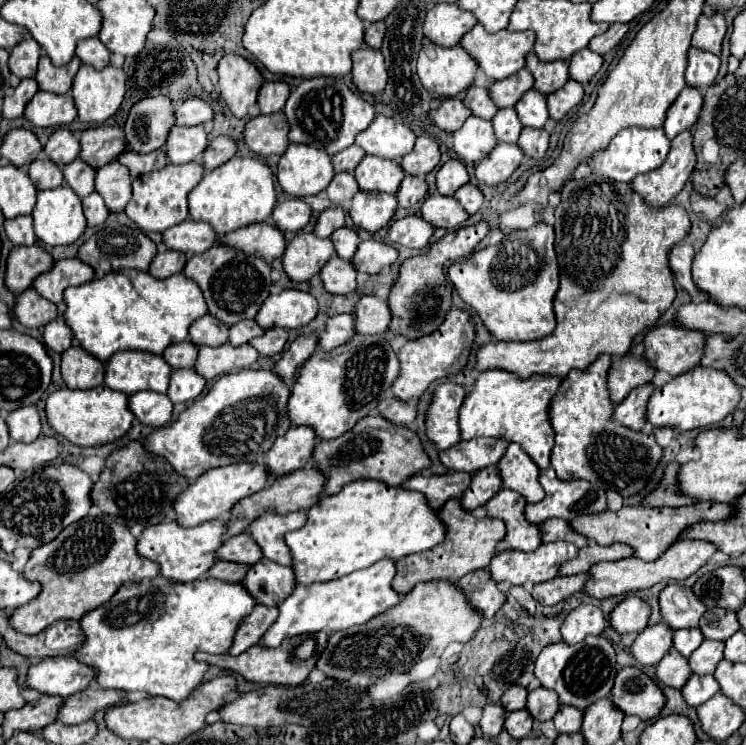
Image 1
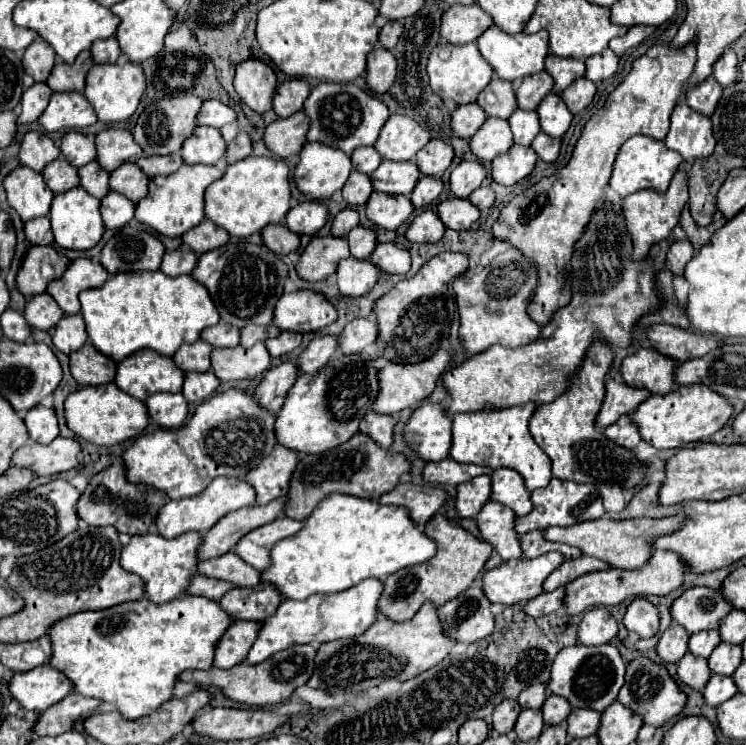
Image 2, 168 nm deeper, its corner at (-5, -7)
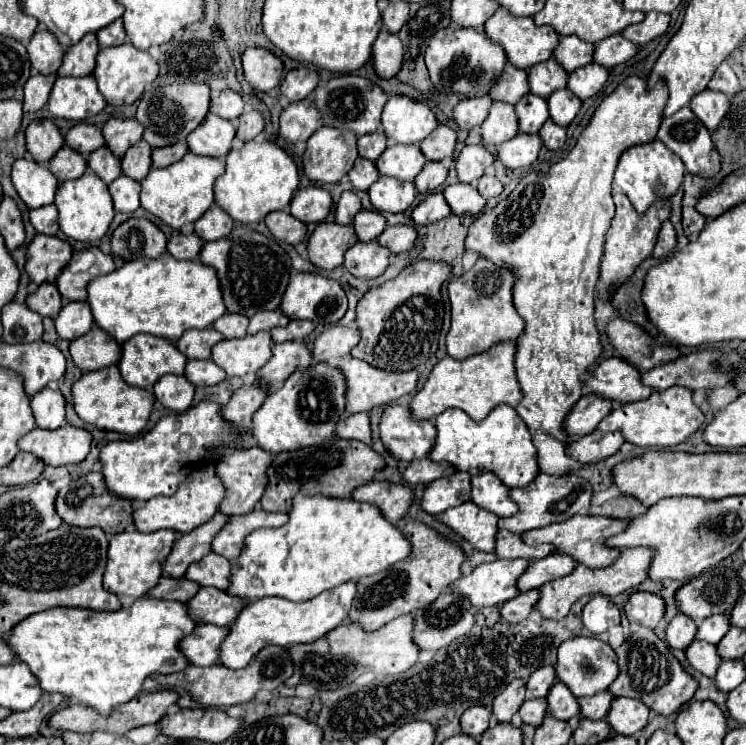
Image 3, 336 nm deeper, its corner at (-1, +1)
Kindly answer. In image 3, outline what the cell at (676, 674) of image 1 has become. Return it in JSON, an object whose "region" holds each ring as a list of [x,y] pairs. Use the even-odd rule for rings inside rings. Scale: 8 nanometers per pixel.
{"region":[[[695,639],[689,647],[687,647],[687,661],[701,671],[707,677],[715,677],[719,665],[721,665],[721,657],[717,653],[717,645],[711,645],[707,641],[699,641]]]}

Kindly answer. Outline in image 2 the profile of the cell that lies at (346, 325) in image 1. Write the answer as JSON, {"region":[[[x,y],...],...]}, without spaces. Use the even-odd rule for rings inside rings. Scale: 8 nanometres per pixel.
{"region":[[[321,335],[315,337],[309,347],[299,355],[299,369],[301,373],[313,373],[317,369],[323,369],[329,359],[337,353],[337,337],[335,335]]]}

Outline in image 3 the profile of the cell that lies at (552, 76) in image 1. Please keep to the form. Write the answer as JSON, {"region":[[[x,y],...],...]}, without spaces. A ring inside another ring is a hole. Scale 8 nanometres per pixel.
{"region":[[[563,37],[555,49],[555,59],[565,67],[565,71],[573,71],[579,69],[587,63],[593,61],[593,49],[595,45],[589,45],[587,41],[581,41],[579,37]]]}

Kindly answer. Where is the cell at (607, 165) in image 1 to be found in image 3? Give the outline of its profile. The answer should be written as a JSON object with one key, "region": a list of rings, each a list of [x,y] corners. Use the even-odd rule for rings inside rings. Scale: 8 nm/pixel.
{"region":[[[655,139],[647,145],[631,147],[621,155],[613,185],[629,197],[637,213],[645,213],[653,201],[673,197],[683,183],[683,175],[685,175],[685,165],[681,165],[681,159],[669,153],[669,149],[665,149],[665,145],[661,145],[661,141]]]}

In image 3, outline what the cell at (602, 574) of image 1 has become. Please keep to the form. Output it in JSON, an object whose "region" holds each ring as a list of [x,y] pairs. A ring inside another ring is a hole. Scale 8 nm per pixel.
{"region":[[[621,549],[617,561],[609,567],[603,569],[587,569],[583,565],[577,565],[569,575],[549,581],[545,585],[541,585],[539,589],[539,601],[535,605],[535,609],[545,617],[545,619],[563,619],[571,605],[581,599],[583,595],[609,595],[615,597],[619,593],[625,593],[627,589],[637,587],[641,581],[647,579],[647,569],[649,569],[649,561],[651,561],[653,553],[649,553],[649,549]]]}

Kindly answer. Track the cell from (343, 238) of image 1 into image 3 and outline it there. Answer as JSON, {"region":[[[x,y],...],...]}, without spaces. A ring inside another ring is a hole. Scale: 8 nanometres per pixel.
{"region":[[[359,211],[355,215],[355,221],[353,221],[353,227],[357,231],[357,237],[359,241],[373,241],[377,239],[385,227],[387,227],[387,219],[379,213],[379,211]]]}

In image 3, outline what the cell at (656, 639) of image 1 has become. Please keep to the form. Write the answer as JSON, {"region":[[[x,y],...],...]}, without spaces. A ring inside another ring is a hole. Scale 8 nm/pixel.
{"region":[[[679,613],[669,623],[669,627],[667,627],[665,633],[667,633],[667,641],[669,641],[671,647],[675,647],[675,649],[687,649],[691,645],[691,641],[695,639],[697,623],[691,617]]]}

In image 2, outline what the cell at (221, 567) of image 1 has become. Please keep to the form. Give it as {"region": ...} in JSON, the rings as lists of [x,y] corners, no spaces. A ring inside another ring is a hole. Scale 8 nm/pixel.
{"region":[[[195,575],[187,593],[189,595],[203,595],[207,599],[219,601],[233,587],[235,585],[229,585],[229,581],[221,581],[221,579],[213,579],[213,577],[205,577],[205,575]]]}

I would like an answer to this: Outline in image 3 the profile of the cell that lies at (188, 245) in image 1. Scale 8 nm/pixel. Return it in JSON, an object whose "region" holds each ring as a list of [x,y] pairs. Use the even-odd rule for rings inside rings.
{"region":[[[213,205],[205,217],[195,221],[195,233],[203,239],[203,241],[215,241],[215,239],[223,239],[231,233],[233,229],[233,219],[219,207]]]}

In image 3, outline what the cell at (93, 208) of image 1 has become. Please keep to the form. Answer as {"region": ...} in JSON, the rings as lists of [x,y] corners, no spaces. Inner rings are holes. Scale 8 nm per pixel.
{"region":[[[121,175],[119,179],[115,179],[115,181],[109,185],[109,191],[111,191],[113,203],[115,203],[115,211],[133,213],[135,209],[141,207],[141,203],[139,203],[141,183],[139,183],[139,181],[133,181],[133,179]]]}

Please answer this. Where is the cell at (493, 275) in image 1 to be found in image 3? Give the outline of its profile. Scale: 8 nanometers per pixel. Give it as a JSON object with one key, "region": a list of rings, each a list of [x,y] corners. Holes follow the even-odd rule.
{"region":[[[477,259],[477,263],[457,279],[449,283],[449,301],[451,301],[451,327],[445,339],[447,355],[467,359],[477,353],[485,353],[495,343],[513,341],[517,333],[523,333],[523,319],[513,307],[513,273],[505,267],[493,271],[493,263],[487,259]]]}

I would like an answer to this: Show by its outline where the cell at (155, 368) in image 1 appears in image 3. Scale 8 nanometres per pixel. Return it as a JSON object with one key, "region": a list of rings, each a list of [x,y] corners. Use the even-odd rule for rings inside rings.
{"region":[[[135,335],[123,343],[123,359],[119,363],[119,371],[129,385],[151,391],[153,385],[163,375],[167,375],[167,373],[183,375],[185,365],[187,365],[187,357],[181,355],[181,351],[175,347],[173,341],[163,339],[163,337],[153,337],[153,335]]]}

